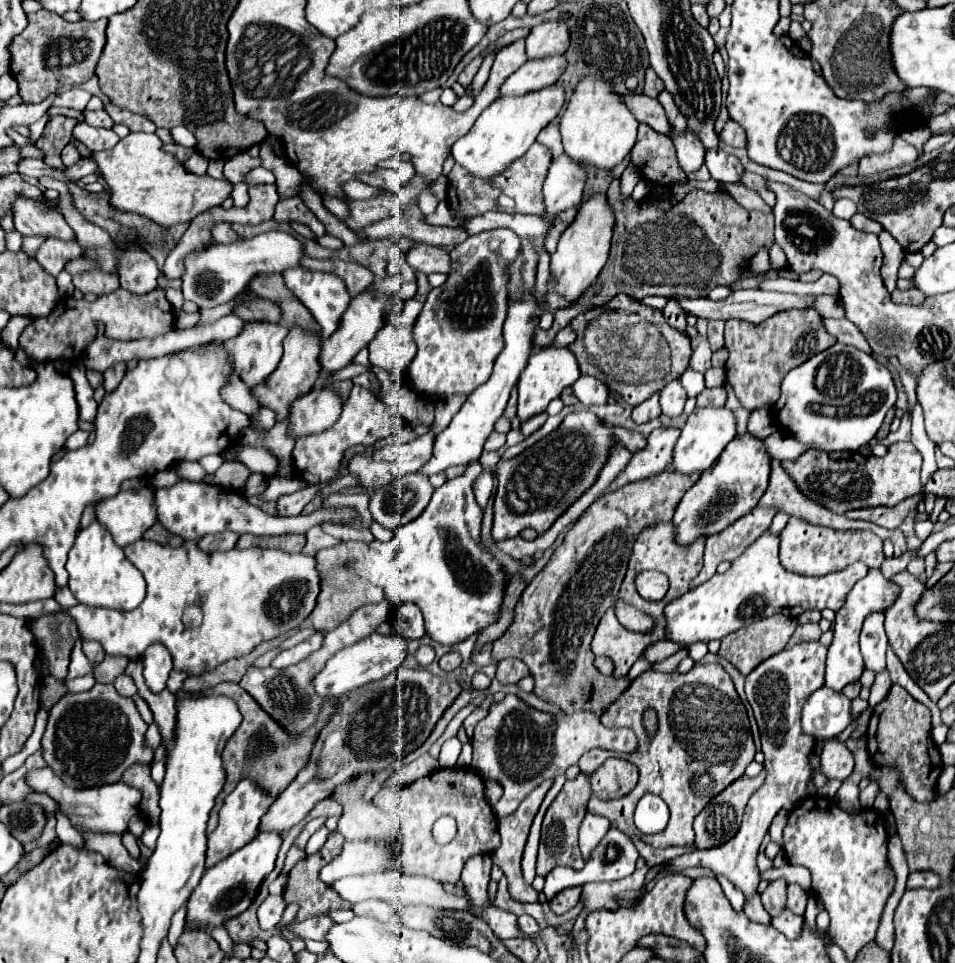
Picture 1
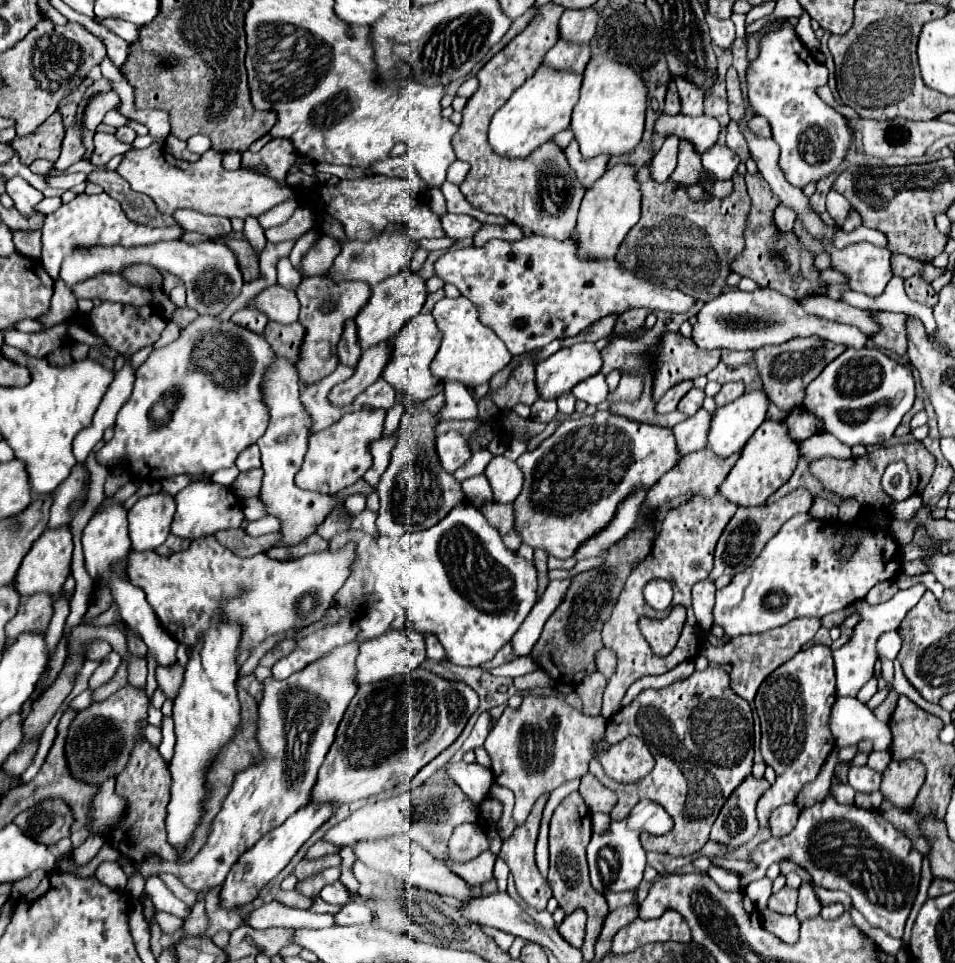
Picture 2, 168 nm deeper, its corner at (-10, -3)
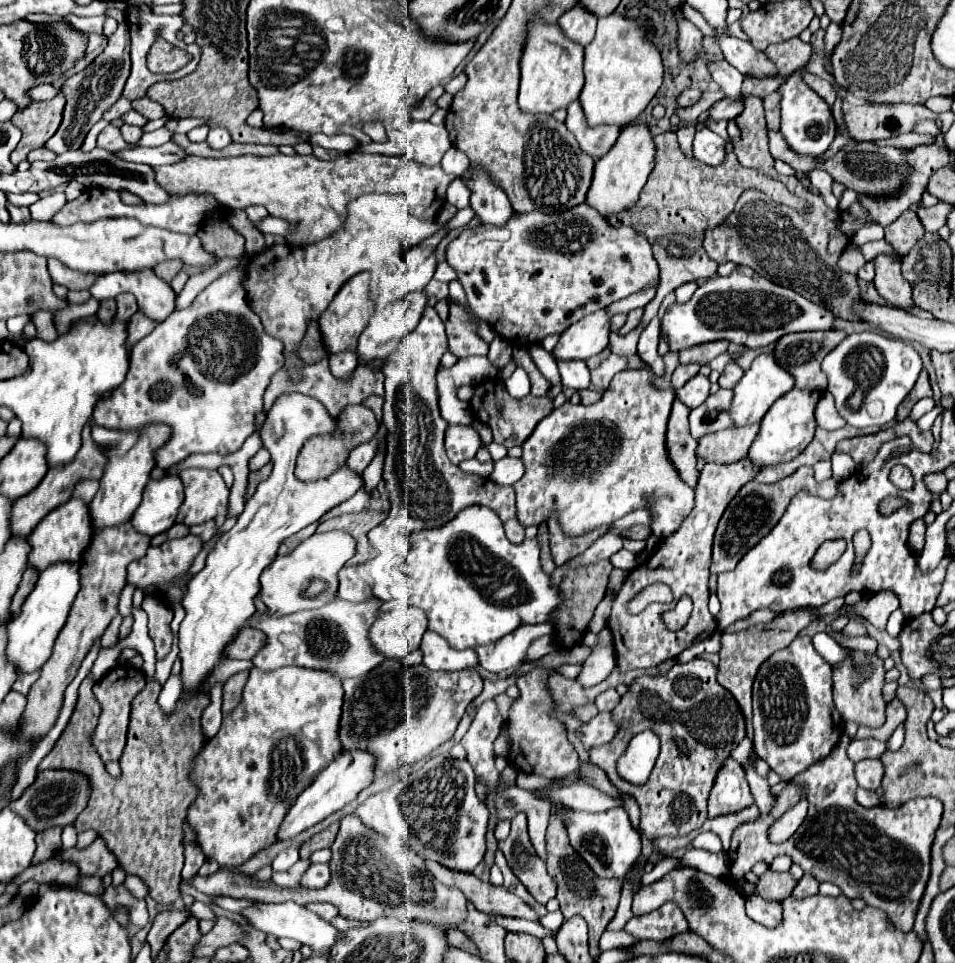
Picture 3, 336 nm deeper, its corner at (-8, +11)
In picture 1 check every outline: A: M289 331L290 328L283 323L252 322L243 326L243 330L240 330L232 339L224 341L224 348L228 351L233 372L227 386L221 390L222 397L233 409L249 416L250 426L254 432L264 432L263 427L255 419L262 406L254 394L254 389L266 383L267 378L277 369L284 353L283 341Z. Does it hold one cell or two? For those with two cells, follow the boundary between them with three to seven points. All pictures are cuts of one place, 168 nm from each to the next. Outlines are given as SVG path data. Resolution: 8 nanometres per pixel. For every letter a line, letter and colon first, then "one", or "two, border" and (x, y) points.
A: one

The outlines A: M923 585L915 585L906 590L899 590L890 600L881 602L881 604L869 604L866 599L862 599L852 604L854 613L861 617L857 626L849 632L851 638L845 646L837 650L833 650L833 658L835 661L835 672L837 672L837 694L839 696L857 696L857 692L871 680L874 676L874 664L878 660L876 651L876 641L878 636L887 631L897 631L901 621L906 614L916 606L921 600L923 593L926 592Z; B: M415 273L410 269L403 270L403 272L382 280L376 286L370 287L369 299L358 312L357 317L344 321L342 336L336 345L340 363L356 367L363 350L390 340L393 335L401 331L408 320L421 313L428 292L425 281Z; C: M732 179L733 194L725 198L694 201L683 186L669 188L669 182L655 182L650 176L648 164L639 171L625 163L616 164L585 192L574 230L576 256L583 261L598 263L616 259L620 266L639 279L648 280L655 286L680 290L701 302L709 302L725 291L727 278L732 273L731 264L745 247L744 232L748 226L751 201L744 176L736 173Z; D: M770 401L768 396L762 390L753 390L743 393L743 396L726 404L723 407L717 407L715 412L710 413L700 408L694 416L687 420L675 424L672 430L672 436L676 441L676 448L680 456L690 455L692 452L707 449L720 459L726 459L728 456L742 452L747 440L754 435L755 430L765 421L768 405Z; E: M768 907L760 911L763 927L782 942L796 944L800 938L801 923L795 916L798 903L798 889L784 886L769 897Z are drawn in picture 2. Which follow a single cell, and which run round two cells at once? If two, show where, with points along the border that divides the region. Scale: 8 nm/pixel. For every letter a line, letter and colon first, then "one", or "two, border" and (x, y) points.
A: one
B: two, border (354, 317), (356, 342), (362, 350)
C: two, border (636, 171), (635, 178), (641, 193), (639, 218), (622, 239), (615, 254), (616, 258)
D: two, border (712, 413), (707, 425), (705, 448)
E: two, border (767, 907), (780, 913), (794, 914)

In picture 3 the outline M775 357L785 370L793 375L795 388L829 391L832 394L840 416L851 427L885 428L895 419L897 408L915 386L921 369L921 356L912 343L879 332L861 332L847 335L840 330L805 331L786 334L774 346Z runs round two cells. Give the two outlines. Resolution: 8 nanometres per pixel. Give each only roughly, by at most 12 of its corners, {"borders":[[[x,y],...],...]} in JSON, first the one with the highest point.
{"borders":[[[834,329],[786,334],[775,357],[795,388],[828,388],[822,360],[847,336]],[[879,332],[849,334],[821,369],[851,427],[885,428],[921,356]]]}

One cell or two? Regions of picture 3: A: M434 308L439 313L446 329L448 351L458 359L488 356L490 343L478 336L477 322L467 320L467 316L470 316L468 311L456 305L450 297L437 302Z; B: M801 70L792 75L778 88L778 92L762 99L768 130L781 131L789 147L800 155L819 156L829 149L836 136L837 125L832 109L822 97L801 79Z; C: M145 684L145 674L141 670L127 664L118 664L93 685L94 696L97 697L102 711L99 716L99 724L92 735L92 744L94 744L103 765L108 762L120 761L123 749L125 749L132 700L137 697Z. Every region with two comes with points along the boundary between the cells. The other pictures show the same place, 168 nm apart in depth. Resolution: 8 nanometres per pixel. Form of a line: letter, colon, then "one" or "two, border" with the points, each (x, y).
A: one
B: two, border (777, 92), (781, 97), (779, 111), (780, 130)
C: one

